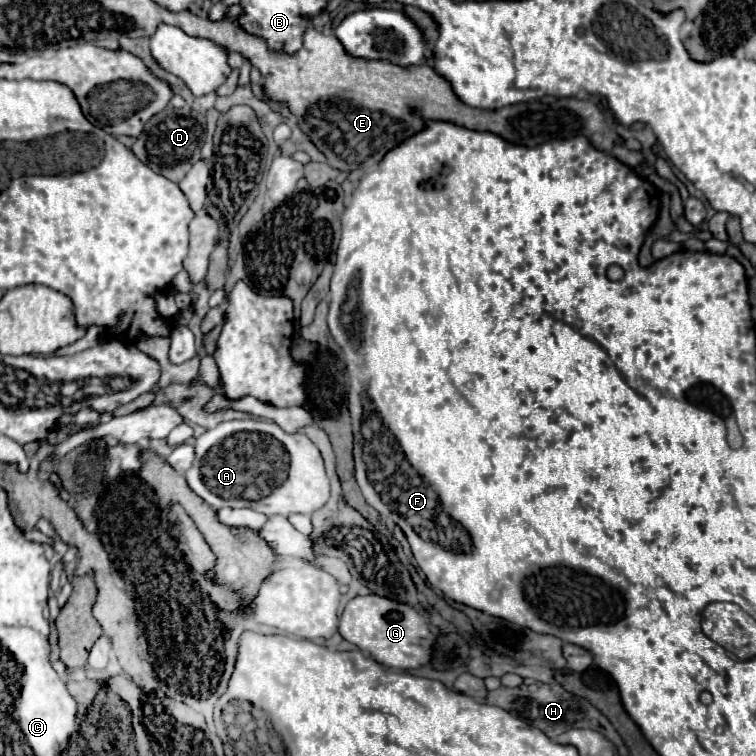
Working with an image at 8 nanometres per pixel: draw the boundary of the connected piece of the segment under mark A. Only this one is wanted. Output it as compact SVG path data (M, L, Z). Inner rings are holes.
M255 418L231 420L201 434L195 440L195 462L185 472L185 478L187 478L189 488L213 508L223 508L223 506L253 508L267 516L273 516L273 514L287 516L291 512L313 514L329 500L329 478L325 474L325 466L323 466L317 446L305 434L301 432L289 434L271 420L255 420ZM237 430L261 430L263 436L259 436L259 444L245 442L245 436L239 434Z

